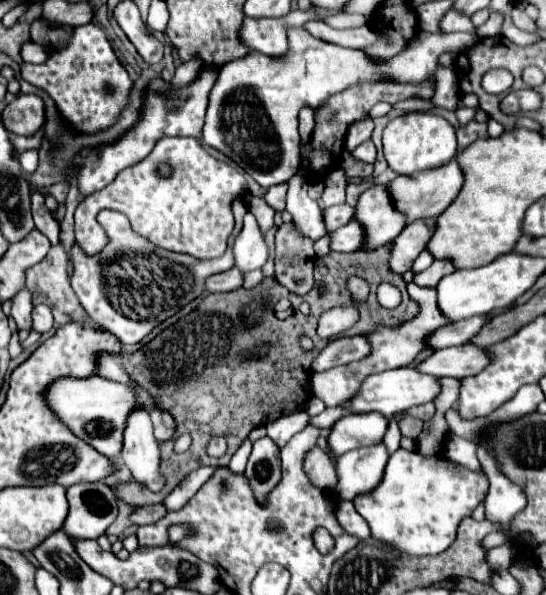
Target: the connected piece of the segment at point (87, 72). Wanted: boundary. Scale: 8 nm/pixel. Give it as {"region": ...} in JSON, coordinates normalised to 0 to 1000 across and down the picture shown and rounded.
{"region":[[[181,40],[134,47],[130,61],[104,74],[101,87],[90,87],[79,108],[38,108],[38,131],[82,151],[97,165],[123,215],[141,225],[178,225],[203,215],[236,175],[236,155],[244,148],[244,134],[222,111]]]}

